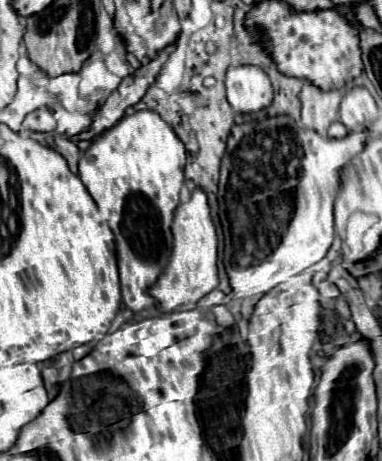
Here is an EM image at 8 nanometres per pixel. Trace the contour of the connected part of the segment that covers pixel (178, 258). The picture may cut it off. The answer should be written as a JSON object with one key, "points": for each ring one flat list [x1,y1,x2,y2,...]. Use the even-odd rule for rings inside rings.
{"points":[[197,187,187,203,181,203,175,209,173,221,173,253,167,269,159,281,149,289,149,295,157,299,159,311,177,311,191,309,201,297,213,291,219,285,217,269,217,231,211,219,211,209,207,203,207,193]]}

